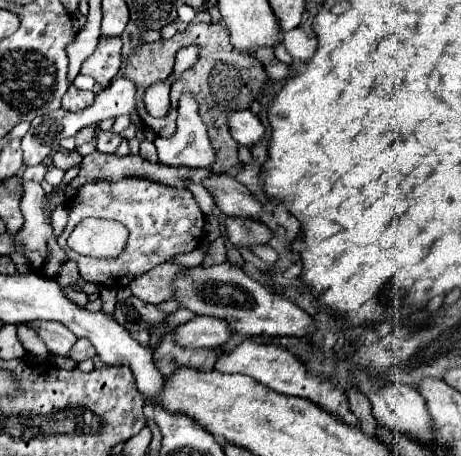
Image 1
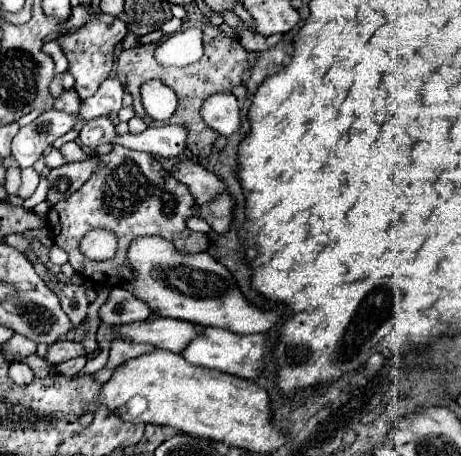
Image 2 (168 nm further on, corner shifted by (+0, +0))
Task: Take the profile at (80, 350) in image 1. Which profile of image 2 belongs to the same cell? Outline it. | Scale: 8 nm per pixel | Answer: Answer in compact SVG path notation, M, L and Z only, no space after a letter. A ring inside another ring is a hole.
M57 341L53 345L47 347L47 355L45 355L45 361L49 365L59 365L67 359L73 359L77 355L85 355L85 349L81 343L75 343L75 341Z

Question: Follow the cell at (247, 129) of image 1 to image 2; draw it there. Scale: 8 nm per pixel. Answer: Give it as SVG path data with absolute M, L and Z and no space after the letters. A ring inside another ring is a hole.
M233 93L211 95L201 105L201 117L211 129L215 129L223 137L229 137L231 133L237 133L239 125L241 125L237 99L235 99Z

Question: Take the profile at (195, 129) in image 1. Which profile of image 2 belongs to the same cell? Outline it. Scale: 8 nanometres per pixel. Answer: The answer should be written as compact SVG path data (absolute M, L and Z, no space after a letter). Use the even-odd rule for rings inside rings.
M165 125L165 127L147 127L139 135L115 135L113 143L133 149L133 151L147 151L151 155L161 155L165 159L179 157L185 151L187 133L179 125Z

